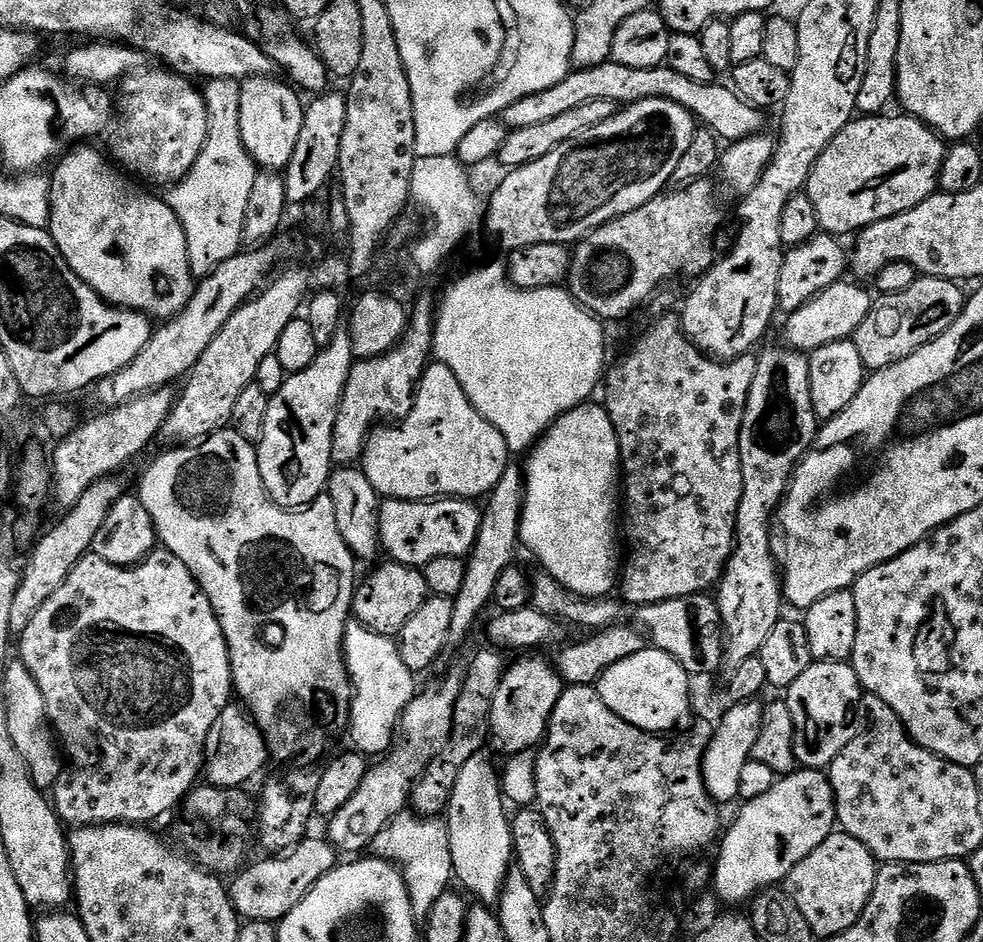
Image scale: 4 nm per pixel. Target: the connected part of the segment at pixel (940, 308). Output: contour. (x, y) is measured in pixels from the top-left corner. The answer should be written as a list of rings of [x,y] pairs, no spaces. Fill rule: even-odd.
[[[921,275],[902,294],[881,295],[873,299],[870,314],[862,318],[862,326],[850,339],[858,346],[858,355],[862,358],[869,373],[880,372],[884,368],[910,358],[910,354],[936,340],[962,314],[966,292],[954,280],[943,280],[937,276]]]

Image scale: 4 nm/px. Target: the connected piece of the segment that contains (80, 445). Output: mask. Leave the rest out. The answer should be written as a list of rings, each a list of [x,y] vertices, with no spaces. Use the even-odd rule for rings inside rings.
[[[171,387],[159,388],[157,392],[147,392],[135,396],[124,404],[111,410],[101,411],[101,416],[81,423],[73,429],[71,435],[63,437],[60,444],[50,452],[50,471],[54,500],[67,510],[94,486],[94,482],[106,480],[117,475],[119,468],[124,468],[135,456],[144,452],[144,447],[160,436],[160,428],[172,412],[174,392]]]

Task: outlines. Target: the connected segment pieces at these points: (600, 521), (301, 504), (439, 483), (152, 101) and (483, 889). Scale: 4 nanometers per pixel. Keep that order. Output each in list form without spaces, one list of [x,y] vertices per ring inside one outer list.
[[[600,402],[579,404],[577,408],[571,408],[566,414],[562,414],[552,423],[552,427],[540,437],[538,443],[531,449],[527,457],[526,471],[524,473],[524,509],[520,519],[520,544],[528,547],[534,555],[540,559],[540,564],[547,575],[553,576],[562,586],[566,586],[574,594],[579,596],[591,596],[604,598],[608,592],[618,584],[618,560],[616,564],[616,532],[618,536],[618,516],[616,520],[616,503],[622,500],[622,465],[620,462],[620,443],[618,434],[614,430],[614,422],[610,422],[608,409]]]
[[[347,331],[337,332],[336,337],[320,349],[312,365],[301,372],[291,373],[285,379],[277,393],[271,394],[270,410],[266,410],[266,426],[262,430],[262,438],[256,448],[258,470],[262,474],[264,489],[268,497],[279,508],[299,510],[313,504],[318,497],[325,495],[328,477],[333,470],[332,439],[334,438],[334,422],[336,411],[340,409],[342,390],[346,386],[346,378],[350,378],[350,370],[354,363],[352,354],[352,338]]]
[[[432,362],[429,363],[428,368],[424,371],[420,385],[416,388],[416,401],[410,410],[410,414],[399,421],[398,426],[377,426],[373,428],[371,434],[368,435],[368,440],[364,443],[362,471],[366,474],[366,478],[370,478],[374,490],[379,492],[381,497],[389,500],[463,498],[475,501],[477,499],[476,496],[480,496],[480,498],[487,497],[488,493],[494,490],[494,486],[498,486],[498,478],[502,478],[502,474],[510,466],[510,460],[508,459],[510,459],[510,453],[506,442],[502,438],[502,434],[498,434],[498,430],[494,430],[494,426],[490,426],[490,422],[486,422],[486,418],[482,418],[482,414],[478,414],[478,410],[474,410],[470,398],[466,398],[466,390],[462,390],[462,382],[458,382],[458,378],[454,378],[454,370],[450,370],[450,366],[446,366],[445,364]]]
[[[150,68],[131,72],[119,81],[118,104],[124,107],[124,113],[118,116],[120,133],[112,144],[111,155],[125,173],[141,181],[171,186],[193,168],[205,145],[209,130],[208,107],[203,91],[195,88],[187,75]]]
[[[487,751],[474,754],[458,770],[458,782],[450,794],[446,823],[450,838],[450,858],[455,879],[469,897],[485,906],[499,905],[504,880],[514,864],[512,855],[512,821],[506,807],[502,776],[492,765]]]

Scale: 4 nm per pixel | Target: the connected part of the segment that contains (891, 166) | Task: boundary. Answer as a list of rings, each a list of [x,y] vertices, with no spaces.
[[[864,114],[853,118],[822,150],[810,170],[806,195],[818,210],[818,220],[825,233],[844,238],[847,232],[859,233],[874,222],[902,214],[935,196],[940,182],[942,162],[948,148],[943,136],[915,116],[899,114]]]

